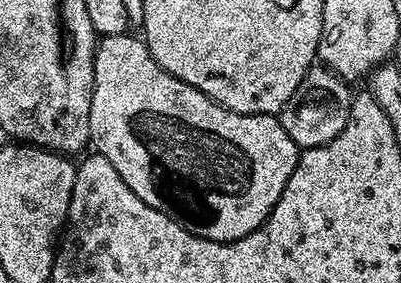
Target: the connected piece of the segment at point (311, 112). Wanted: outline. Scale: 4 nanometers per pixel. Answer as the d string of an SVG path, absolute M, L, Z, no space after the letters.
M311 66L301 81L300 88L278 116L282 127L299 149L323 146L340 134L350 114L352 94L348 88L349 85L326 66Z

